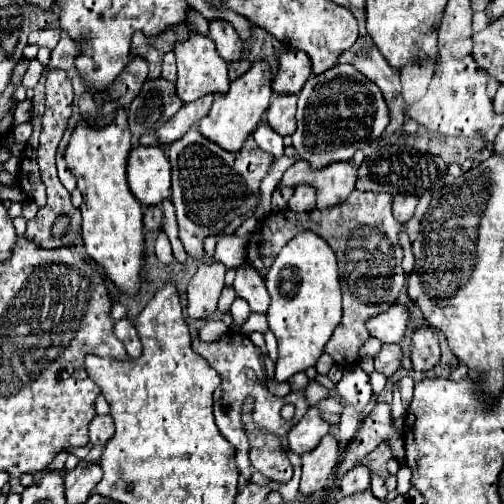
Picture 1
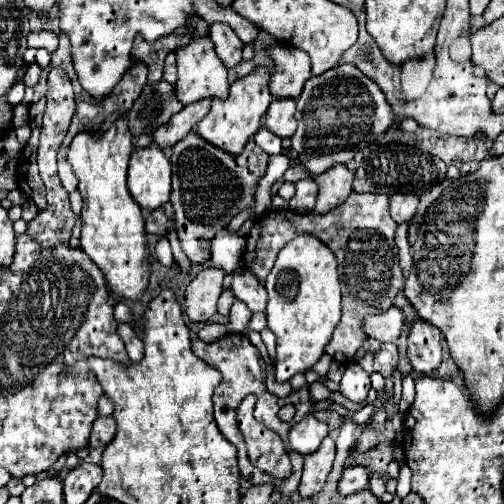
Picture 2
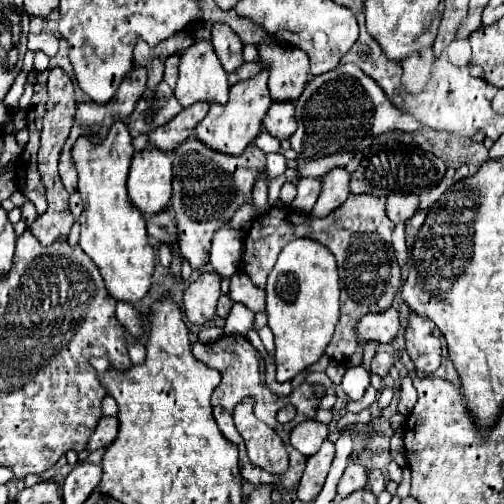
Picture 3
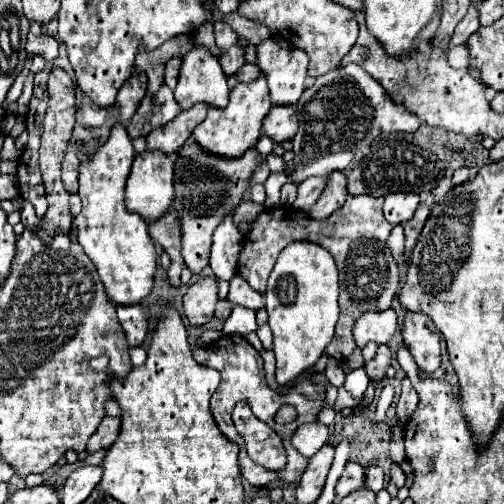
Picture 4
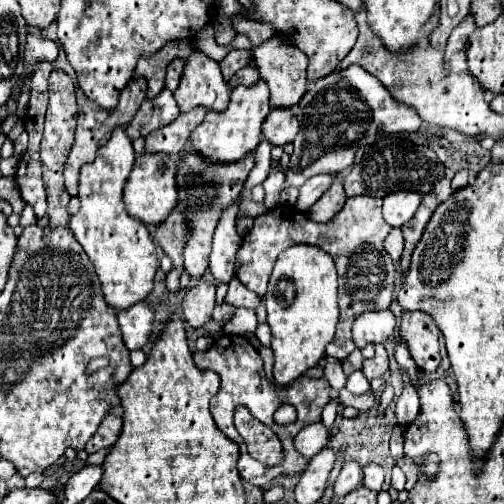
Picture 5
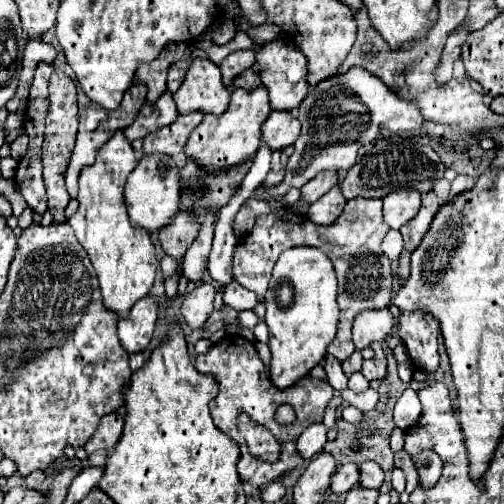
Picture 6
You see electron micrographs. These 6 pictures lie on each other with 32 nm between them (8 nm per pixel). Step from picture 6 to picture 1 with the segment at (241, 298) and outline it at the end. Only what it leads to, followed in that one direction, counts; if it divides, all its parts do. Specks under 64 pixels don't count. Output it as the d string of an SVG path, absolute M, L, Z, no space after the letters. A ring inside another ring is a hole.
M244 264L238 268L232 288L240 298L248 300L252 312L262 312L262 314L268 312L268 304L270 304L268 288L264 284L264 278L252 266Z

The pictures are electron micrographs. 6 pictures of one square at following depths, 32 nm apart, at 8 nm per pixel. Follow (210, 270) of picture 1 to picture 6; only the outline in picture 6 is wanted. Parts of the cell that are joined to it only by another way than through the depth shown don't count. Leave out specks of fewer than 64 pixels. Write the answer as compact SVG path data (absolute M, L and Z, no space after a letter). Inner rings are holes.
M200 282L192 292L188 292L184 296L182 302L182 316L186 320L186 324L192 330L198 330L204 326L204 322L208 320L208 316L214 310L214 286L208 282Z

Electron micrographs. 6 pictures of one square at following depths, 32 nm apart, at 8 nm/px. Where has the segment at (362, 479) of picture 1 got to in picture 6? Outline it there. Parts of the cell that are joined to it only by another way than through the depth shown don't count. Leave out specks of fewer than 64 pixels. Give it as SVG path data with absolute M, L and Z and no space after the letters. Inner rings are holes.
M340 464L338 466L338 472L332 476L332 484L330 484L330 490L338 496L350 492L352 488L356 488L360 484L360 468L358 464Z

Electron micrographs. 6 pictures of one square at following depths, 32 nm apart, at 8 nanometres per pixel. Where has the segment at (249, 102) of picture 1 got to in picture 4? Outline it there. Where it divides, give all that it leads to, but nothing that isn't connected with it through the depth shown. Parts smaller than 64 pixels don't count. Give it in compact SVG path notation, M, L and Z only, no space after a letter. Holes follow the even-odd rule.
M260 74L256 80L248 84L236 84L230 92L230 102L226 108L208 108L208 116L204 118L202 124L196 126L190 138L212 154L238 158L262 136L262 120L268 114L270 106L272 104L268 96L268 84L264 74Z

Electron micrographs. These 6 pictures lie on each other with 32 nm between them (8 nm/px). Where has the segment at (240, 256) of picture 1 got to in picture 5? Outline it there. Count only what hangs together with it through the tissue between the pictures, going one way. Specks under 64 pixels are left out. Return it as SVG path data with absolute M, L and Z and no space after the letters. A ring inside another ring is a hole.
M238 204L224 210L214 232L214 244L210 254L210 270L218 282L230 282L234 278L236 252L240 250L242 236L236 232Z

